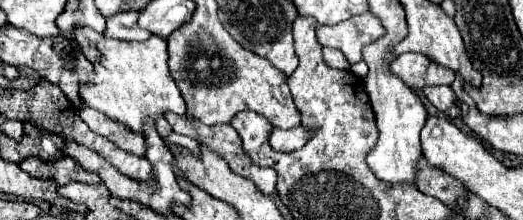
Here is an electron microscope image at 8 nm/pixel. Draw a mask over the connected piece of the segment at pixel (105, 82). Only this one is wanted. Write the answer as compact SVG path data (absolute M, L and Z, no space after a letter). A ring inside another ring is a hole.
M75 27L73 39L77 41L83 55L93 63L93 79L83 83L81 99L103 111L107 117L131 127L137 133L143 133L145 115L155 119L157 113L173 111L185 115L185 101L171 79L167 69L167 41L159 35L151 35L147 41L117 41L107 39L103 33Z

